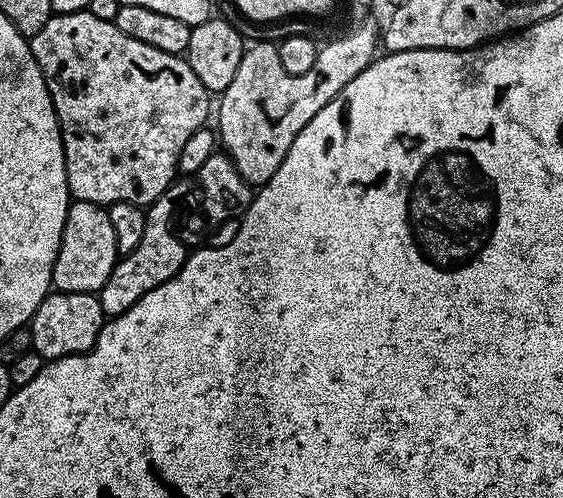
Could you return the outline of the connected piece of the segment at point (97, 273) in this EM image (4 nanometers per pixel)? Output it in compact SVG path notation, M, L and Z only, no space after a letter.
M71 200L68 215L64 219L64 231L60 239L60 251L52 271L53 288L59 293L102 292L114 264L120 260L116 247L116 231L112 231L112 219L103 206L87 201Z

